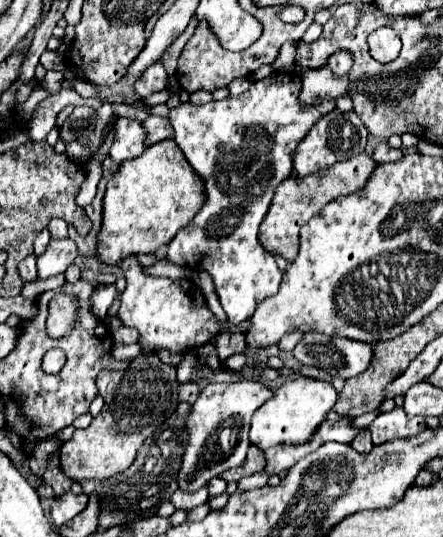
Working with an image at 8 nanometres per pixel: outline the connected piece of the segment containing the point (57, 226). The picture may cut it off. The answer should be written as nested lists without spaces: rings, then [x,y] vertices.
[[[51,219],[49,235],[51,235],[51,239],[65,239],[67,237],[67,223],[63,223],[61,219]]]

